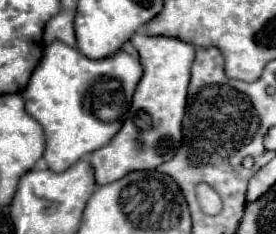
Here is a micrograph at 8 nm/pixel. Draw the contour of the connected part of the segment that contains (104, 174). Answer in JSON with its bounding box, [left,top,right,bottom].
[89,34,195,186]

